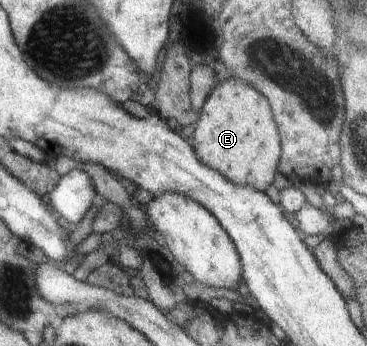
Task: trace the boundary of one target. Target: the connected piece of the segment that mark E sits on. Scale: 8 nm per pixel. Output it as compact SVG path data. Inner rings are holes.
M234 75L220 82L188 132L193 136L190 143L200 163L213 168L226 180L263 192L273 183L278 172L280 135L267 98L249 82Z

